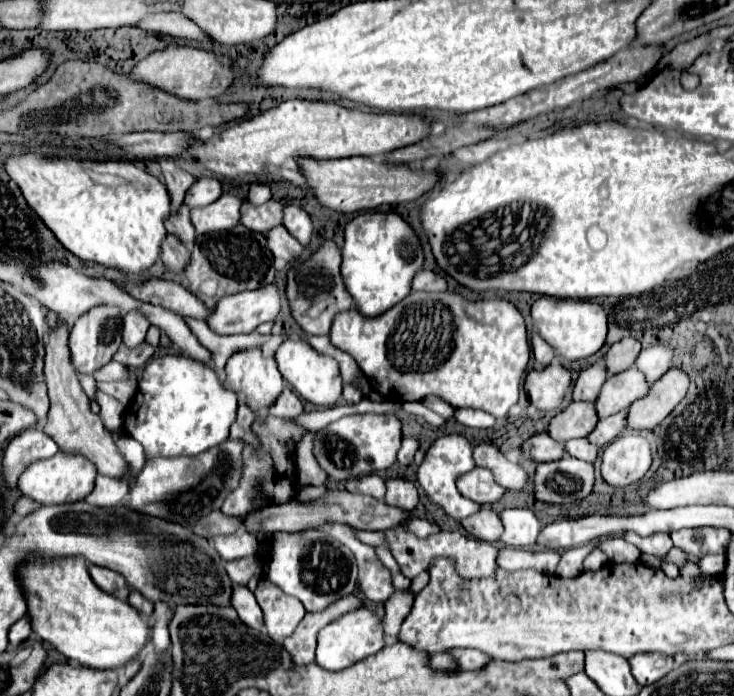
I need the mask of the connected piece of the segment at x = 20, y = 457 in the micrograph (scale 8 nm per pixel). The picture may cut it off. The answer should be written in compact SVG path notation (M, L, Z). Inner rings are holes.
M31 427L21 431L7 447L5 451L5 479L11 487L17 485L19 475L25 471L25 467L37 459L53 457L59 451L57 443L49 439L47 433Z

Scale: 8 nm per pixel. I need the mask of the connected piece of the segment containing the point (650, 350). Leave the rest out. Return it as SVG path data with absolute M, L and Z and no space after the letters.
M667 345L647 347L635 359L635 367L645 375L647 383L655 383L671 365L673 351Z

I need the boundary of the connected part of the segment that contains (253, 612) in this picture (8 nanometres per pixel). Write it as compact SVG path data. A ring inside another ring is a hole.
M235 585L233 595L231 595L231 605L239 613L245 625L253 629L263 629L263 619L261 619L261 607L255 601L255 595L247 589L247 585Z

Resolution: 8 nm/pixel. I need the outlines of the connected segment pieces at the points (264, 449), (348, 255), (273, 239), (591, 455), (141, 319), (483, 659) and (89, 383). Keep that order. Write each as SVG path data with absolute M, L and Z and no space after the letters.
M271 415L265 421L255 421L253 429L259 435L263 445L261 445L261 449L257 453L251 451L251 445L245 445L245 451L243 451L245 471L243 471L243 477L241 477L241 485L237 487L237 491L233 491L225 499L225 503L221 507L221 511L227 513L227 515L245 515L247 509L253 507L259 497L265 497L267 503L281 505L281 503L291 501L293 495L295 495L293 449L295 449L297 439L305 433L305 429L293 425L293 423L285 421L285 419L271 417Z
M363 213L345 227L341 273L357 309L367 317L377 317L405 299L415 273L423 267L425 255L415 229L397 213Z
M275 225L273 229L269 229L265 237L271 253L275 257L285 259L287 263L293 263L303 251L303 245L297 243L297 239L293 239L293 235L289 235L289 231L283 225Z
M573 439L573 441L567 441L567 443L565 443L565 451L567 451L571 457L577 457L577 459L581 459L581 461L593 463L599 449L593 447L587 439Z
M129 311L123 321L123 343L127 347L135 347L141 341L145 341L147 329L149 329L149 319L141 311Z
M453 647L453 649L447 649L445 653L449 653L461 669L469 669L469 671L481 669L485 663L491 661L489 655L485 655L485 653L477 651L477 649L461 649L461 647Z
M77 373L77 375L79 375L79 383L81 383L83 391L87 393L89 399L93 399L93 395L95 395L95 391L97 391L97 383L95 383L95 379L93 379L91 375L85 375L85 373Z

